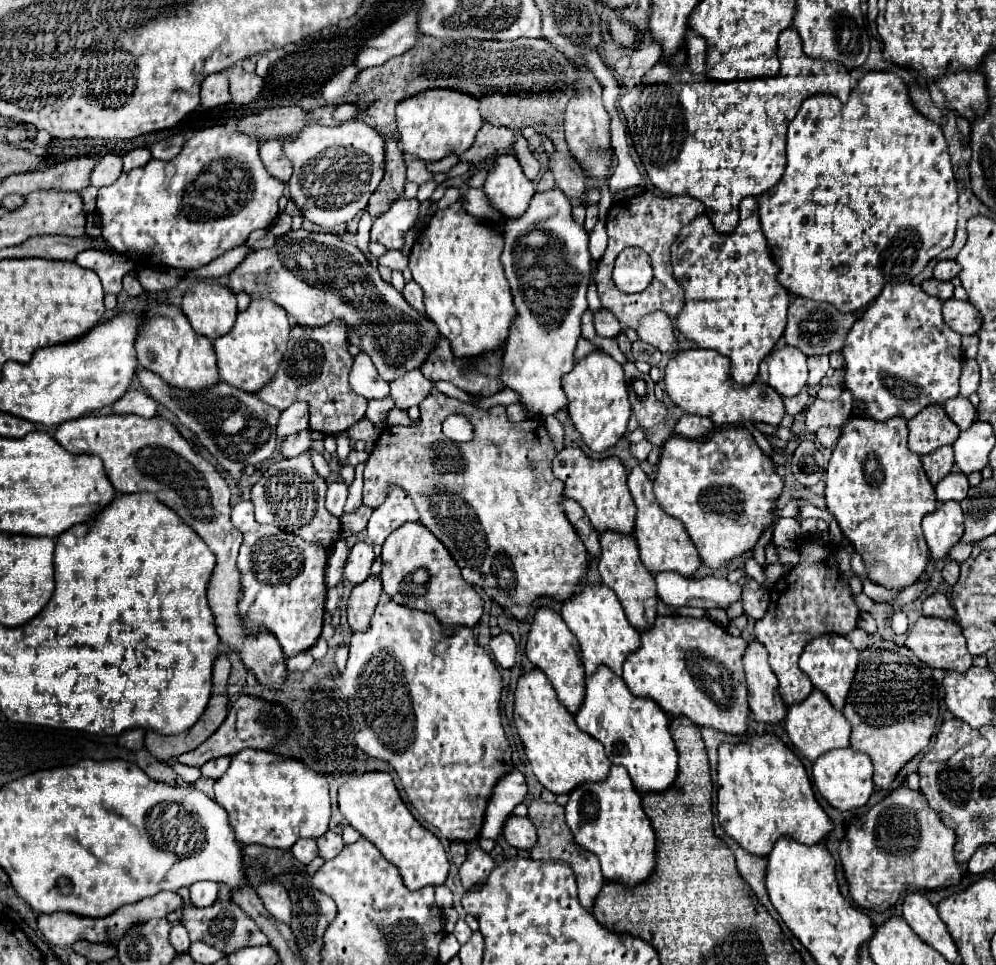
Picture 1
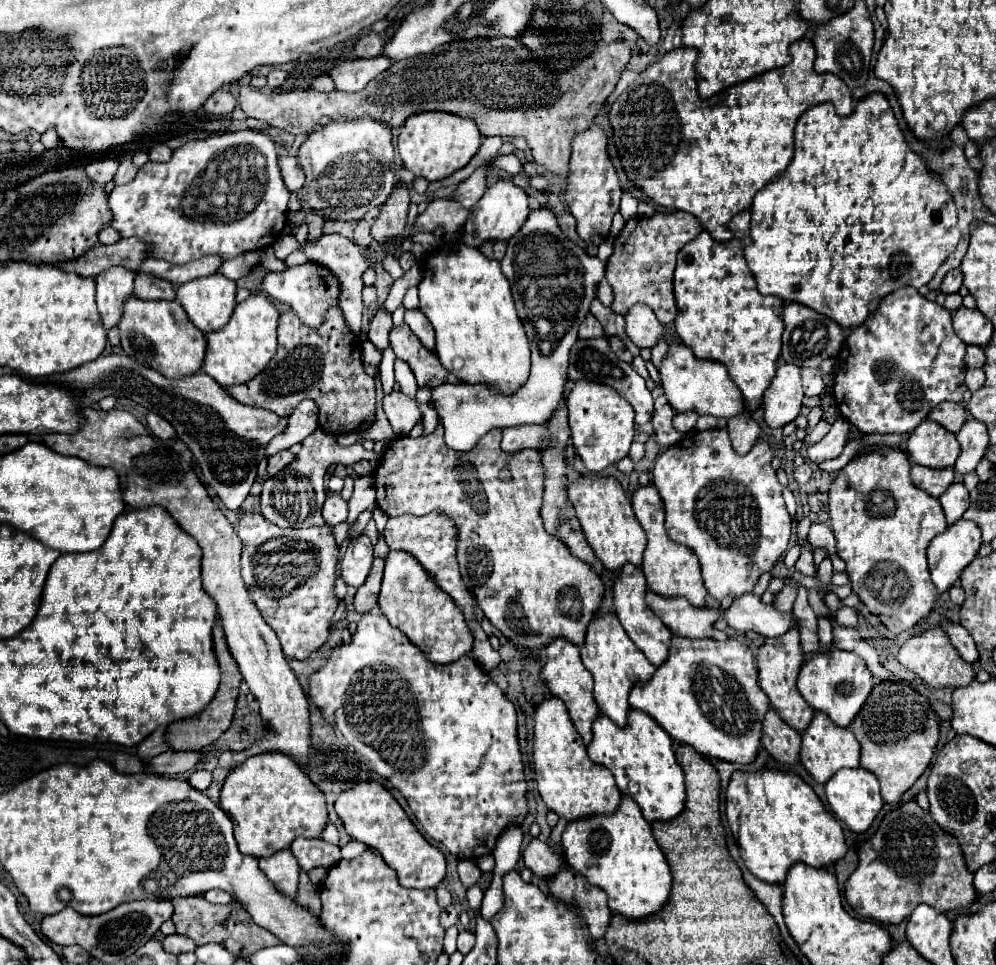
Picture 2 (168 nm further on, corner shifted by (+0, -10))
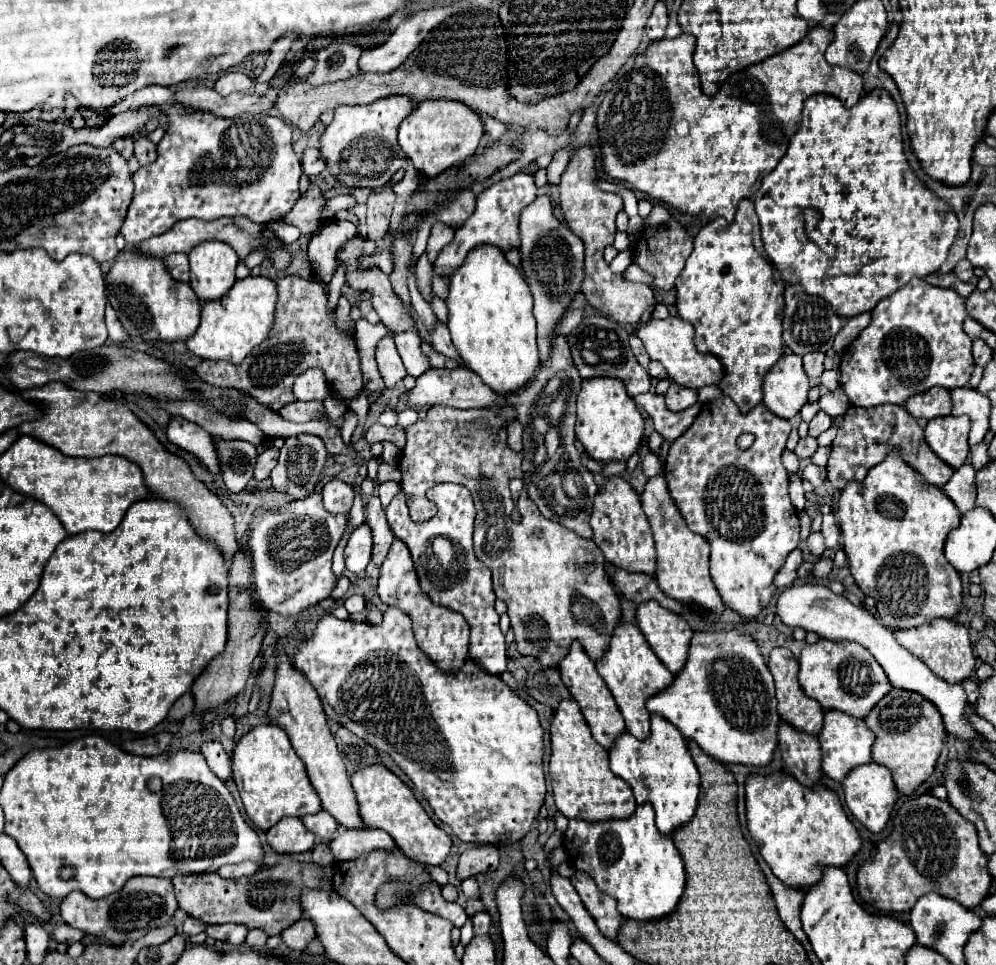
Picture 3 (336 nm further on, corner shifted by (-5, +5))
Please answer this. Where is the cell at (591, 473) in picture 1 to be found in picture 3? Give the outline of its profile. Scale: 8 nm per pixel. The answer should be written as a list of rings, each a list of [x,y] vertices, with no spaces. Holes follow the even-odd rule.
[[[608,477],[604,485],[598,489],[594,497],[594,509],[590,517],[590,525],[594,529],[594,543],[604,553],[606,561],[620,565],[624,571],[648,573],[656,571],[656,549],[648,519],[644,517],[640,495],[630,487],[630,483],[622,477]]]

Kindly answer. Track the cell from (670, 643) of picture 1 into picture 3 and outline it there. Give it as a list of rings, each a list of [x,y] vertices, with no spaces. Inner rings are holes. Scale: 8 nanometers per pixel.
[[[736,629],[722,631],[694,631],[690,641],[688,659],[682,671],[674,675],[674,681],[668,689],[654,693],[646,701],[646,709],[650,713],[658,713],[668,719],[686,739],[696,741],[708,755],[722,763],[746,763],[746,765],[768,765],[772,761],[772,753],[778,745],[776,729],[780,715],[776,711],[774,697],[774,679],[764,663],[764,657],[758,649],[758,643],[748,635]]]

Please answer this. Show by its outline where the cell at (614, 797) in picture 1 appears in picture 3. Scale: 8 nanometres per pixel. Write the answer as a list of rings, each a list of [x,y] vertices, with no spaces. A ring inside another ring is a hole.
[[[638,805],[626,819],[584,821],[570,819],[564,833],[564,847],[570,863],[588,873],[596,885],[618,901],[618,911],[628,919],[660,919],[676,909],[684,891],[684,863],[672,839],[658,833],[652,805]]]

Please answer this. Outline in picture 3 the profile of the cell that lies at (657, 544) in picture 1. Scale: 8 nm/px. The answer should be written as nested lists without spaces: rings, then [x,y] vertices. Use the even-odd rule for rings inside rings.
[[[662,475],[648,479],[640,499],[642,499],[644,513],[652,525],[652,533],[656,541],[656,551],[658,551],[656,581],[660,589],[676,601],[704,607],[706,611],[712,613],[706,617],[706,621],[716,621],[718,615],[724,611],[724,601],[722,597],[718,597],[718,589],[714,589],[714,583],[708,573],[708,555],[710,555],[708,541],[702,535],[696,535],[688,529],[686,521],[682,519],[676,503],[668,493],[668,485]]]

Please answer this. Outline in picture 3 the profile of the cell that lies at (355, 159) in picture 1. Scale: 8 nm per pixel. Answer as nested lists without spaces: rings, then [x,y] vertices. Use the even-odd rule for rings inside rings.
[[[392,95],[370,105],[340,105],[334,109],[332,123],[320,135],[320,153],[328,171],[348,189],[384,189],[392,175],[404,167],[406,155],[398,145],[398,125],[410,115],[414,103],[408,97]]]

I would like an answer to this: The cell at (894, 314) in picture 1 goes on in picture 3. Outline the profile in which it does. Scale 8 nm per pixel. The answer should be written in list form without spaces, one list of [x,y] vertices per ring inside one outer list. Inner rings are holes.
[[[912,279],[908,285],[904,285],[902,289],[898,289],[896,293],[892,293],[890,297],[886,297],[884,301],[880,301],[876,305],[876,309],[872,311],[872,321],[870,325],[846,347],[844,355],[842,355],[842,365],[840,365],[840,387],[842,391],[848,395],[850,403],[856,405],[856,407],[878,407],[878,405],[886,405],[886,403],[892,403],[892,405],[904,405],[910,397],[916,397],[924,391],[928,391],[930,387],[946,387],[946,389],[958,389],[958,387],[966,387],[968,385],[968,379],[970,379],[970,373],[974,369],[974,361],[972,361],[972,341],[970,337],[964,333],[962,329],[962,323],[964,323],[964,317],[966,317],[966,307],[964,307],[964,297],[960,297],[954,289],[942,289],[942,287],[934,287],[930,283],[926,283],[924,279]]]

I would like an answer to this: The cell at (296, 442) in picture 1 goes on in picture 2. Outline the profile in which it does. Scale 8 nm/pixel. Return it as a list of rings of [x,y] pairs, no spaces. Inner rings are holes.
[[[283,450],[283,452],[277,452],[275,456],[269,458],[267,462],[267,476],[275,476],[279,470],[283,470],[287,466],[287,462],[293,460],[293,454],[289,450]]]

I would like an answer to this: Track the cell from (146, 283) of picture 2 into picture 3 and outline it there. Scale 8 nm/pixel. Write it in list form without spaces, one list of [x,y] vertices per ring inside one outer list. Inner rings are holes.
[[[172,253],[172,255],[164,257],[164,265],[166,265],[166,271],[168,271],[176,281],[188,281],[188,279],[190,279],[188,255],[184,255],[184,253]]]

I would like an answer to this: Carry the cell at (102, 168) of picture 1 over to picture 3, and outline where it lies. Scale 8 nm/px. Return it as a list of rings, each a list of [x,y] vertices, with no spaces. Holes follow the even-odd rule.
[[[137,136],[134,140],[134,157],[140,165],[152,163],[156,159],[156,145],[148,137]]]

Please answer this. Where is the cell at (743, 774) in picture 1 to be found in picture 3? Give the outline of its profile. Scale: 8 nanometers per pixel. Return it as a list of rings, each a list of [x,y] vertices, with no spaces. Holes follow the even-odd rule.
[[[786,771],[746,777],[746,825],[772,873],[790,887],[810,887],[820,881],[820,867],[842,867],[862,847],[838,795],[826,785],[804,787]]]

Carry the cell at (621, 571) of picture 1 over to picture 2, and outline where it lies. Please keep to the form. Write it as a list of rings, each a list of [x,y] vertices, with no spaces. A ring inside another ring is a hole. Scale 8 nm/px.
[[[627,564],[619,576],[617,576],[617,582],[613,586],[613,594],[615,594],[615,614],[617,618],[621,620],[627,636],[635,642],[635,646],[639,650],[643,650],[643,654],[647,656],[647,660],[653,664],[653,666],[661,666],[663,660],[667,660],[667,652],[669,652],[669,646],[671,646],[671,630],[647,608],[645,604],[645,592],[647,592],[647,582],[645,582],[645,576],[641,572],[641,568],[633,566],[633,564]]]

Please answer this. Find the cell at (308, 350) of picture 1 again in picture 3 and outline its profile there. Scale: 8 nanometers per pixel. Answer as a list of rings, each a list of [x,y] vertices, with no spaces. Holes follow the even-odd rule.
[[[286,275],[278,281],[278,305],[276,305],[278,319],[274,323],[274,331],[270,337],[256,347],[240,365],[224,363],[224,361],[202,361],[196,367],[196,373],[202,381],[214,385],[214,387],[236,387],[244,393],[250,393],[258,403],[262,403],[268,409],[278,411],[286,403],[292,403],[292,383],[294,379],[308,371],[308,369],[322,369],[328,381],[330,395],[342,401],[350,401],[358,397],[364,391],[364,377],[360,371],[360,353],[356,347],[356,339],[352,333],[346,333],[338,329],[336,325],[336,311],[328,309],[328,289],[314,281],[314,279],[304,279],[300,275]]]

